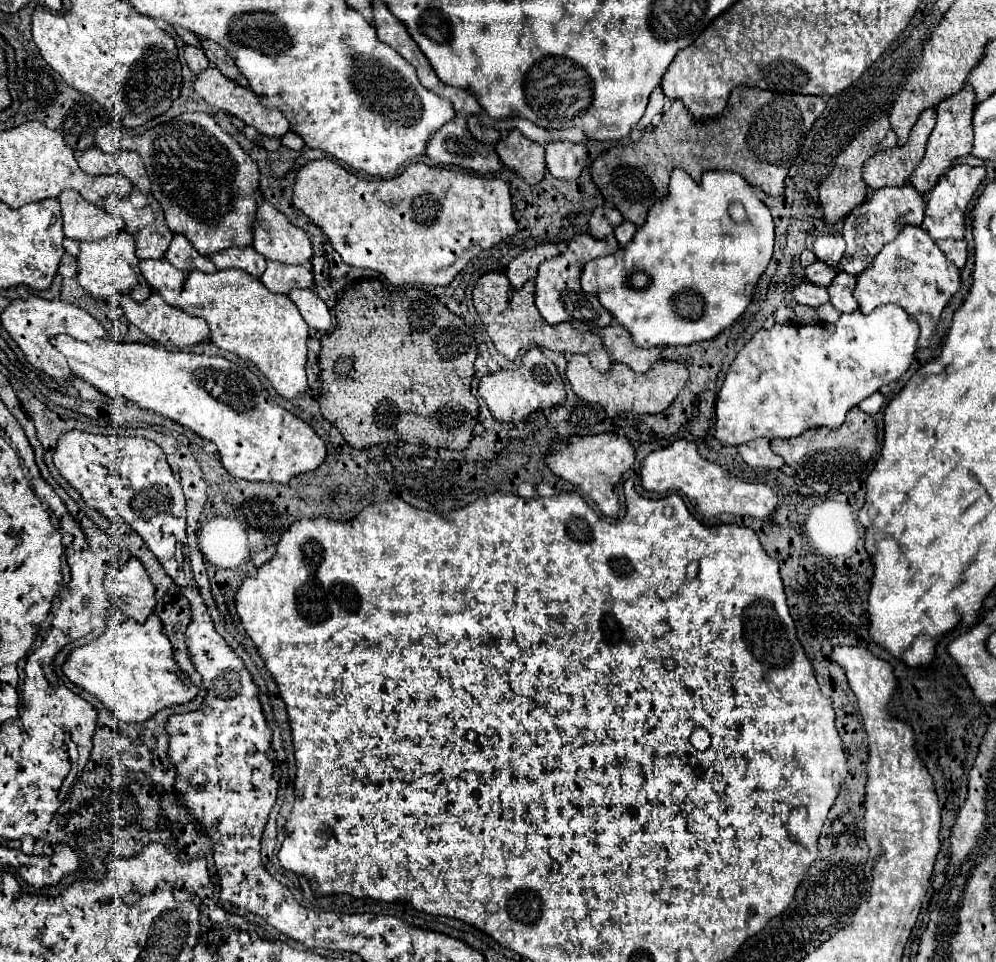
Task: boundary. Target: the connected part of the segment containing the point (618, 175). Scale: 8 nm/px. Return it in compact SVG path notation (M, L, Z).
M739 86L731 92L729 106L719 118L701 122L681 110L681 114L655 126L649 132L649 140L603 152L593 162L591 174L605 200L619 208L623 218L635 226L641 226L649 208L667 196L669 176L675 168L685 170L695 182L707 170L733 170L765 194L781 196L785 176L801 152L807 132L823 110L825 102L819 96L757 92L757 88Z

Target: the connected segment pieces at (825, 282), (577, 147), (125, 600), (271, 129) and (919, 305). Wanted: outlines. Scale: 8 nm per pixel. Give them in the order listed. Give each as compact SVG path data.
M813 262L811 266L805 268L805 280L817 284L817 286L829 286L829 282L835 278L833 268L821 264L821 262Z
M551 142L547 144L547 170L559 180L577 178L587 160L585 146L571 142Z
M129 558L125 566L107 574L105 594L113 598L125 616L135 618L137 622L145 622L157 606L155 586L137 558Z
M207 68L203 70L197 80L195 80L195 92L209 104L215 106L219 110L225 110L233 116L237 116L239 120L243 120L247 126L253 126L257 132L265 134L265 136L275 136L275 138L283 138L289 132L289 122L287 118L279 112L279 110L267 110L261 100L249 90L249 88L241 88L235 82L231 82L229 78L225 78L217 68Z
M905 226L893 242L881 248L873 264L857 276L855 298L863 314L869 314L881 304L897 304L905 308L921 326L919 348L927 348L941 318L941 310L959 290L959 286L959 268L945 258L935 240L931 240L929 234L925 234L925 230L919 226Z

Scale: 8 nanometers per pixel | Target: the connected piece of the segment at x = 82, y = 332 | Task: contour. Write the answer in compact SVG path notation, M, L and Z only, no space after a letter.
M29 296L27 300L13 300L1 314L1 322L3 328L7 330L7 334L17 342L17 346L23 350L25 358L29 364L33 364L37 370L45 372L47 376L51 376L59 386L69 386L75 378L75 374L71 374L69 364L65 362L63 354L57 352L51 346L51 338L57 334L69 334L73 338L79 338L83 342L93 342L93 340L109 340L109 342L123 342L121 338L115 338L113 334L107 334L107 330L85 310L63 302L59 298L55 300L45 300L39 296Z

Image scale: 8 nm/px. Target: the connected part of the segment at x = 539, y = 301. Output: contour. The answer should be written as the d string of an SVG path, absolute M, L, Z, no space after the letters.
M577 234L567 250L551 260L545 260L539 270L537 270L537 286L535 286L535 304L543 316L543 320L547 324L561 324L561 322L571 322L577 330L581 332L589 332L589 330L597 330L597 328L605 328L613 322L613 314L609 314L609 310L605 310L601 306L601 302L583 292L581 284L579 284L579 278L581 278L581 270L583 266L593 260L593 258L599 258L599 256L609 256L613 252L619 250L619 242L613 234L609 234L607 238L603 240L595 240L591 238L589 234Z

